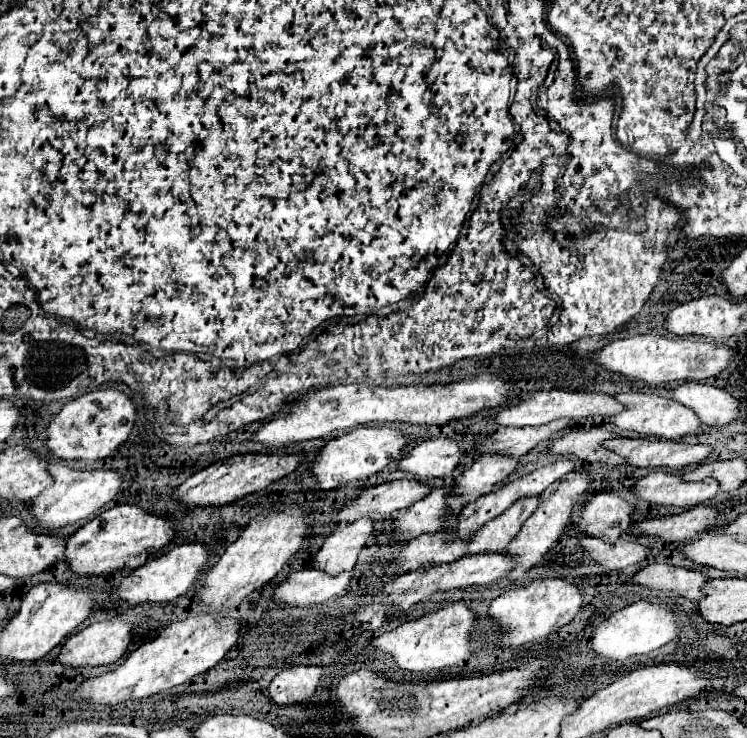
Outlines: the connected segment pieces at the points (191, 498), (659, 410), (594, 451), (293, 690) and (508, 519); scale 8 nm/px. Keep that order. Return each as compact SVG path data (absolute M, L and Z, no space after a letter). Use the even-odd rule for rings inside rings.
M267 452L267 454L235 454L229 458L223 458L205 470L193 474L187 478L179 488L175 488L177 498L185 506L219 506L219 504L229 504L241 496L247 496L251 492L259 492L267 488L271 482L295 472L305 460L305 452L293 452L293 454L277 454L277 452Z
M617 394L615 398L625 406L625 410L613 416L613 424L619 426L621 430L633 432L635 436L659 436L667 440L677 440L677 438L697 432L699 426L703 424L691 408L671 398L663 398L655 394Z
M593 426L589 430L575 428L575 430L555 438L551 442L549 450L555 454L561 454L561 456L565 456L565 454L577 456L585 464L601 462L601 464L617 466L617 464L623 464L625 458L621 458L619 454L615 454L603 446L603 442L611 440L611 438L615 438L615 434L609 432L605 426Z
M317 666L287 668L273 678L269 686L269 696L279 706L305 702L313 696L315 688L319 686L319 676L321 676L321 668Z
M539 494L537 496L523 496L523 498L515 500L503 514L485 522L475 532L473 542L471 542L471 550L467 550L467 554L503 550L517 536L523 522L535 512L539 502L541 502Z

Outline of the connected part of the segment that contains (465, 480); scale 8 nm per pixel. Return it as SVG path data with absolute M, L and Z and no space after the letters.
M483 454L479 456L469 470L457 476L455 492L457 496L449 498L449 508L459 512L467 502L475 502L475 498L493 490L493 484L505 480L519 464L519 458L509 454Z

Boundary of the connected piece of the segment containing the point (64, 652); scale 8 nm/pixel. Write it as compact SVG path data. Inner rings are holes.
M109 618L89 624L69 636L59 652L59 660L67 666L103 666L117 662L133 638L133 628L127 620Z

